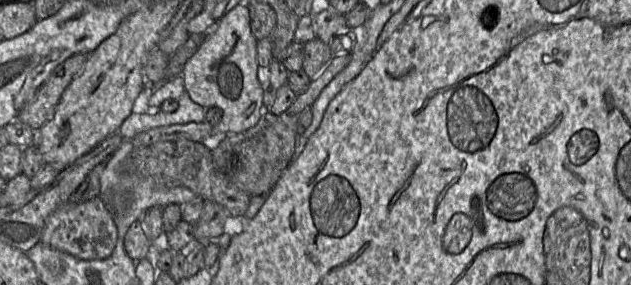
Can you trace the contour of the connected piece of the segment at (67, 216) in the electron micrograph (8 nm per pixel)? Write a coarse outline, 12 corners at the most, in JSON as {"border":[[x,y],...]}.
{"border":[[100,196],[47,219],[41,243],[82,260],[118,239]]}

